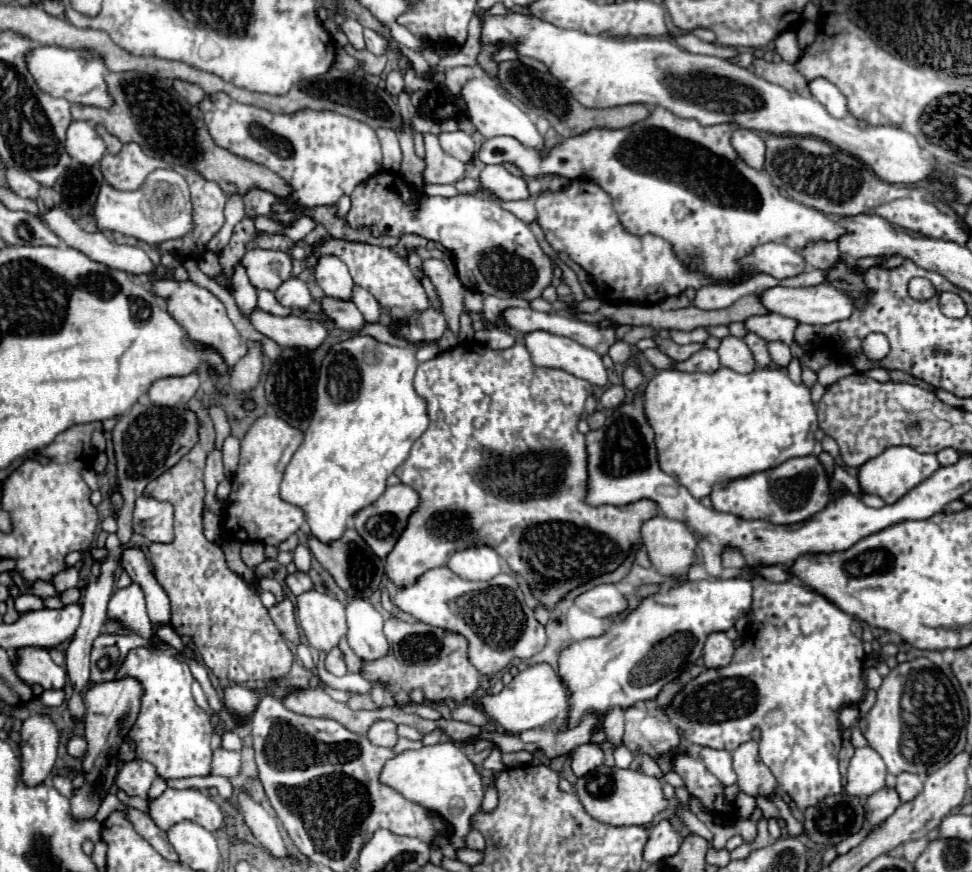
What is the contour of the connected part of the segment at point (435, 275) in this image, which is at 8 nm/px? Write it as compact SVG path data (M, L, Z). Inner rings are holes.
M424 260L422 266L424 274L432 280L432 284L436 286L436 292L442 300L442 312L448 320L448 328L458 334L460 332L460 314L464 312L464 284L460 284L458 276L450 274L448 268L444 266L442 260Z

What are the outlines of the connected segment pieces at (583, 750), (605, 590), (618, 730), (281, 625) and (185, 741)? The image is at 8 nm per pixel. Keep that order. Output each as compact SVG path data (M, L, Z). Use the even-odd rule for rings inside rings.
M582 744L576 748L572 756L572 772L576 774L576 778L582 778L594 768L602 766L602 762L604 762L604 752L596 744Z
M598 584L592 590L582 592L574 600L574 604L580 610L590 612L590 614L600 616L600 618L614 616L614 614L620 614L622 610L626 610L626 600L614 584Z
M614 708L614 710L608 712L608 716L606 716L604 724L602 724L602 730L606 732L608 742L610 742L612 748L616 750L616 748L622 744L624 734L624 720L622 720L621 708Z
M284 596L282 602L276 604L274 608L270 608L268 612L270 612L270 618L274 620L274 624L278 626L280 634L282 634L288 642L298 644L298 642L300 642L300 634L298 634L296 616L294 616L294 604L290 602L290 598Z
M160 642L160 650L152 652L148 648L136 648L132 650L124 664L118 670L118 678L120 676L134 676L142 682L144 686L144 696L142 696L142 710L138 714L136 724L132 726L132 730L128 732L128 738L136 744L136 756L150 764L154 764L156 772L160 778L170 780L170 778L188 778L188 776L206 776L210 774L210 758L212 758L212 750L210 750L210 738L212 738L212 726L210 726L210 718L208 714L194 702L192 696L192 674L188 670L188 666L176 658L176 652L172 646Z

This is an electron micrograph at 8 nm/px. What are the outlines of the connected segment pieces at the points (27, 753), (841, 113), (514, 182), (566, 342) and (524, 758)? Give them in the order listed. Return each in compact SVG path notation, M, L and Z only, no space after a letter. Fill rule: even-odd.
M32 714L22 724L22 740L20 740L20 764L22 764L22 780L28 786L42 784L54 768L56 748L58 748L58 732L50 718Z
M816 78L816 80L808 82L808 86L810 86L812 96L814 96L832 116L836 116L836 118L846 118L846 116L850 116L848 106L846 106L848 100L844 100L844 94L842 94L832 82L828 82L828 80L824 80L824 78Z
M502 164L486 166L480 174L480 186L492 190L502 200L526 200L530 198L526 180L510 174Z
M530 332L524 336L524 344L532 356L532 362L536 366L544 366L544 368L562 368L564 372L576 376L576 378L584 378L588 380L592 386L604 388L608 384L608 370L602 362L602 356L590 348L584 348L582 344L578 344L572 338L564 338L564 336L554 336L550 332Z
M514 752L514 754L502 754L502 760L506 764L506 768L518 768L524 764L530 764L532 754L530 752Z

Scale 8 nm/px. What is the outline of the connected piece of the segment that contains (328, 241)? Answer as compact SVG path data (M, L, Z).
M328 236L328 238L318 240L312 246L310 254L306 256L306 268L310 268L314 272L316 260L320 256L340 258L348 266L348 270L354 278L354 284L366 288L380 302L380 306L384 306L388 310L390 320L400 320L400 316L408 316L408 312L424 312L424 308L430 308L428 296L426 296L422 284L418 282L418 278L414 276L408 260L398 256L392 248L382 248L382 246L374 246L374 244L360 244L360 242L348 242L348 240Z

